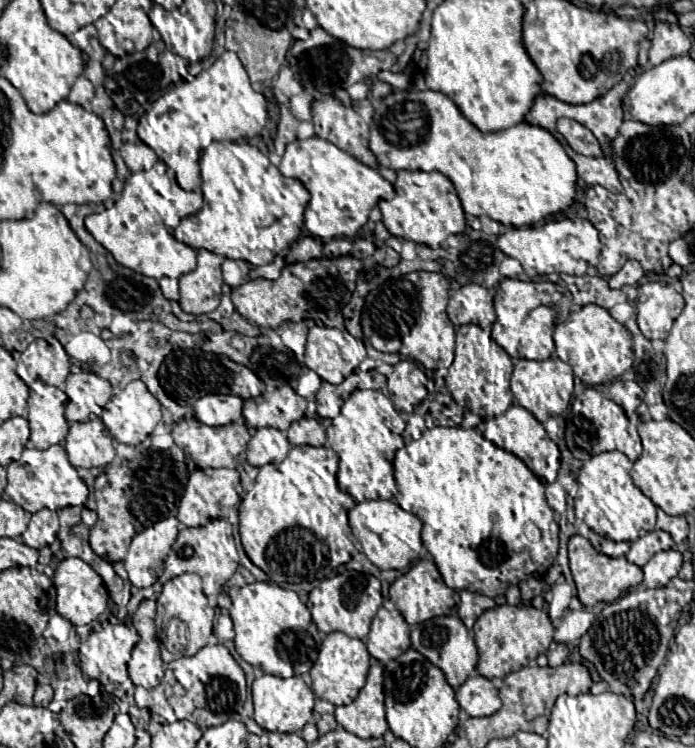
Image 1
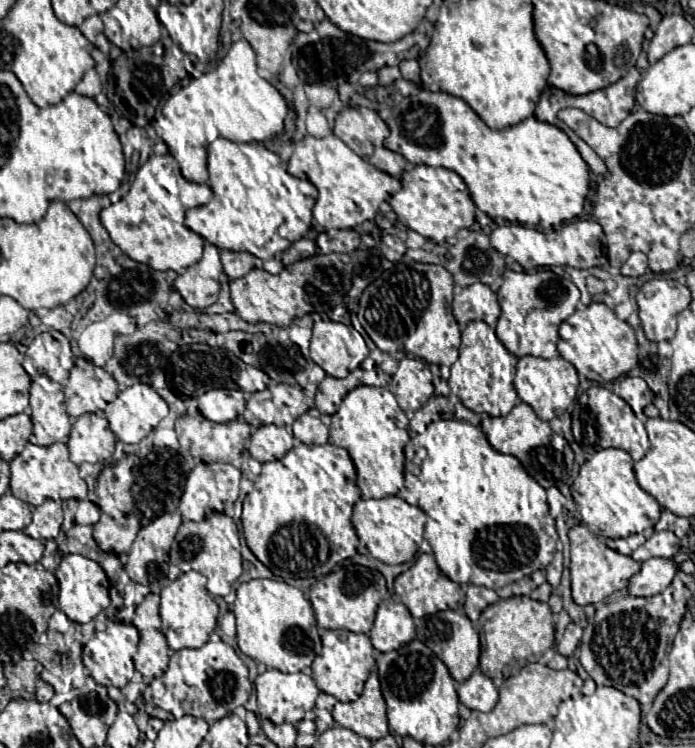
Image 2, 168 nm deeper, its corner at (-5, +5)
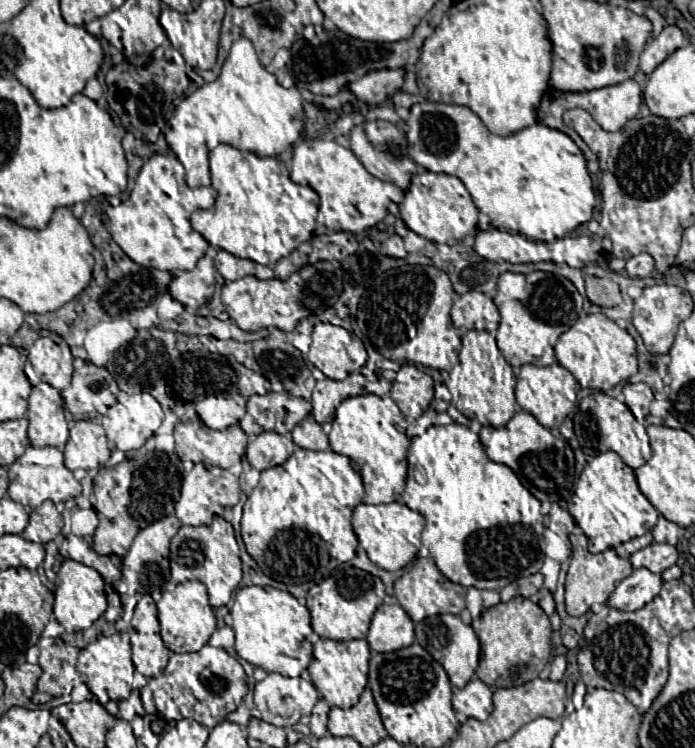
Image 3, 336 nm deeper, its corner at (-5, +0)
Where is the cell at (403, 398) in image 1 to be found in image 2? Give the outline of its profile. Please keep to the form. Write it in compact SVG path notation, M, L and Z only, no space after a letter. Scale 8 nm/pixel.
M402 358L398 372L392 376L390 390L404 412L416 412L434 394L432 374L420 358Z

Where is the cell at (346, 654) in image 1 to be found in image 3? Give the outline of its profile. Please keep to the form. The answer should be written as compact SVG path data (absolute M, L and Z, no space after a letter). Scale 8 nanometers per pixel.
M318 639L312 651L314 659L308 665L308 673L312 677L314 687L332 707L350 709L358 703L360 693L368 683L369 661L371 651L366 639L352 639L352 641L332 641L332 639Z

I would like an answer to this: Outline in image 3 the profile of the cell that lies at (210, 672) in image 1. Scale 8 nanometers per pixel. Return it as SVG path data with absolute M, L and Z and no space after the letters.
M204 645L196 653L174 653L164 673L150 679L150 683L140 691L140 696L146 714L156 714L164 721L190 717L212 729L242 703L246 693L248 685L242 665L224 649Z

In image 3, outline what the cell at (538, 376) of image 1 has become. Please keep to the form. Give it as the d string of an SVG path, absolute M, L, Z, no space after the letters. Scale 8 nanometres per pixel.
M552 363L548 367L524 365L518 375L518 383L516 383L516 403L524 411L532 413L538 419L538 423L552 429L552 427L560 427L566 415L574 409L574 405L577 404L578 388L579 385L572 377L572 373L558 363Z

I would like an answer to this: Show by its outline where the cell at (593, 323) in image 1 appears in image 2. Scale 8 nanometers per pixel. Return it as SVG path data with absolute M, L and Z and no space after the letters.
M592 302L584 310L576 310L560 324L558 352L578 370L578 374L600 384L616 380L638 364L638 342L632 326L628 326L614 314L612 308L600 302Z

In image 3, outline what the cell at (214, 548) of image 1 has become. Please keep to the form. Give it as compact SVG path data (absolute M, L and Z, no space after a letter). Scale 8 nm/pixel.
M216 515L212 525L180 527L170 541L170 569L172 583L184 583L192 579L202 581L208 587L212 607L228 605L242 579L242 561L238 557L238 543L232 525Z

